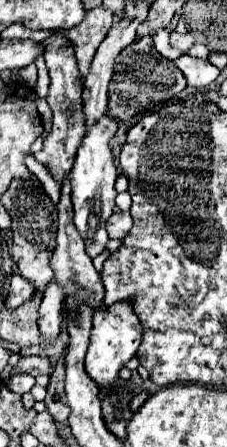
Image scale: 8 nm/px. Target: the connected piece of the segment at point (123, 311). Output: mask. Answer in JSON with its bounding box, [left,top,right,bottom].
[85,297,141,387]

